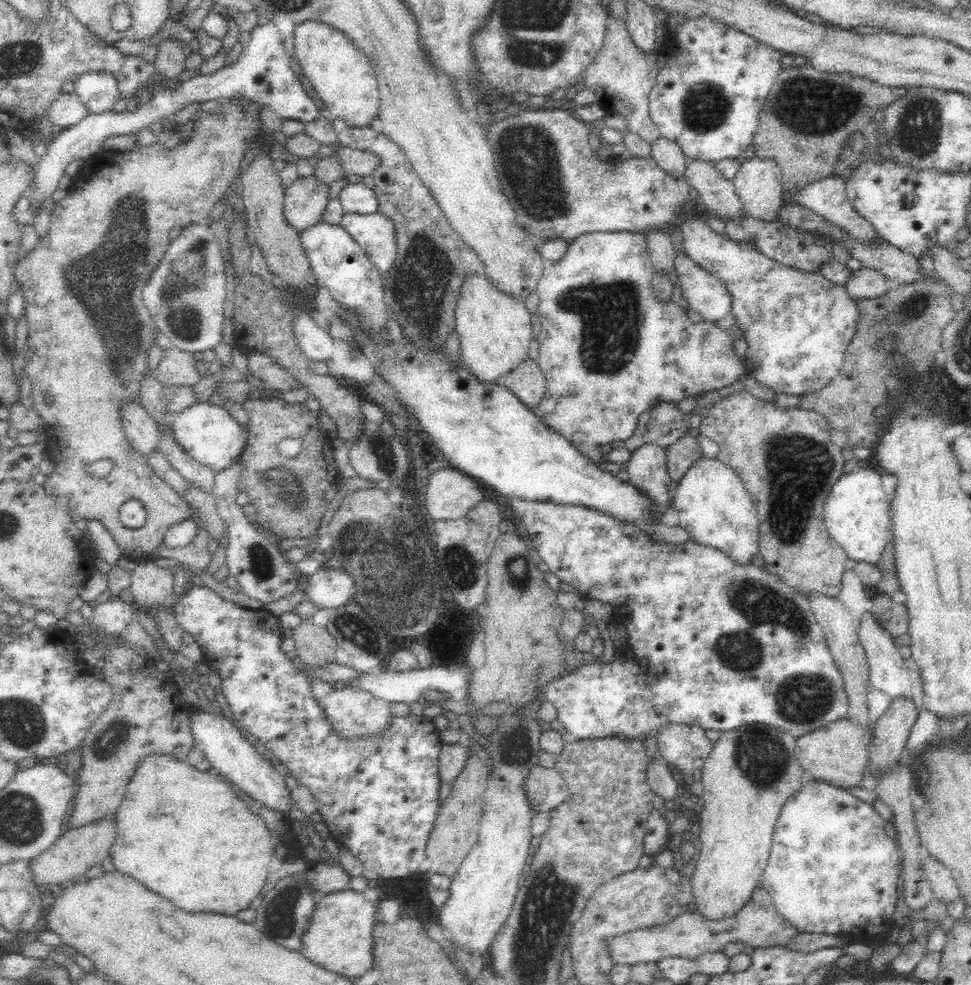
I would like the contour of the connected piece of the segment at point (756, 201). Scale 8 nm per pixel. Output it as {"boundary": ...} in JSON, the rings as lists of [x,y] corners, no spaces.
{"boundary":[[[756,156],[746,159],[732,181],[748,217],[764,222],[781,220],[784,189],[776,163]]]}

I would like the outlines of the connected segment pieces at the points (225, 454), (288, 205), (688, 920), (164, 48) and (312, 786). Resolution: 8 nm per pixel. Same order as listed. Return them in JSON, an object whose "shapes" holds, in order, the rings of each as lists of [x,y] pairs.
{"shapes":[[[[194,402],[180,413],[171,416],[171,429],[174,431],[176,440],[198,462],[208,465],[214,472],[229,469],[245,449],[249,437],[249,423],[242,424],[228,413],[226,408],[216,406],[212,402]]],[[[317,174],[298,176],[285,188],[285,217],[294,228],[302,231],[320,221],[328,202],[330,202],[330,182],[322,180]]],[[[761,886],[756,888],[750,902],[734,916],[720,922],[708,921],[691,909],[684,909],[664,926],[622,932],[604,938],[606,955],[614,964],[631,965],[636,962],[657,962],[666,956],[698,956],[702,952],[723,950],[728,942],[744,942],[755,948],[782,946],[797,930],[777,911],[770,894]]],[[[169,38],[160,42],[158,54],[153,63],[156,76],[177,80],[186,68],[186,58],[179,39]]],[[[193,582],[187,589],[184,595],[174,598],[173,602],[175,617],[178,619],[180,626],[184,631],[190,632],[197,641],[204,654],[204,662],[207,663],[210,670],[216,670],[221,676],[220,692],[226,698],[229,704],[230,711],[234,715],[236,721],[241,726],[249,730],[256,738],[260,739],[268,751],[285,764],[290,771],[290,775],[297,779],[297,783],[308,786],[308,789],[314,795],[316,802],[319,804],[318,812],[322,815],[322,822],[326,825],[328,832],[340,844],[346,847],[357,858],[358,863],[369,868],[372,872],[376,872],[382,879],[390,880],[391,878],[404,878],[418,872],[420,863],[427,860],[427,844],[430,840],[430,835],[436,828],[436,820],[440,816],[440,810],[444,808],[443,800],[440,799],[440,788],[442,777],[440,777],[440,754],[443,742],[440,738],[440,731],[432,723],[431,719],[423,713],[418,714],[408,713],[406,716],[394,716],[390,714],[386,718],[386,724],[382,728],[378,728],[378,732],[374,734],[346,734],[343,736],[334,728],[334,724],[329,721],[326,707],[312,694],[308,677],[298,672],[297,664],[293,657],[286,655],[280,648],[282,639],[282,630],[278,624],[278,618],[272,616],[266,610],[252,610],[252,605],[243,603],[237,604],[233,601],[226,601],[214,591],[199,582]]]]}

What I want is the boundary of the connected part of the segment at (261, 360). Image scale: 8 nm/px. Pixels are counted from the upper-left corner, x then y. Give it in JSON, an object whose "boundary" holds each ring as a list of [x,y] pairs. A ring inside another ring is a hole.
{"boundary":[[[252,352],[248,357],[249,370],[255,377],[261,379],[271,391],[279,390],[282,393],[292,388],[307,388],[308,397],[313,395],[309,392],[309,386],[292,374],[283,364],[280,364],[275,358],[264,353]]]}

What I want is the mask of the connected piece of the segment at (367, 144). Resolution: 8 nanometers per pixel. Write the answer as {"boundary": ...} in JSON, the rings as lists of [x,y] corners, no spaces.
{"boundary":[[[331,119],[342,146],[371,150],[383,158],[372,175],[379,211],[391,217],[397,232],[397,260],[388,276],[382,277],[382,281],[388,278],[383,294],[390,319],[402,326],[420,347],[442,345],[455,327],[456,298],[462,280],[473,271],[484,272],[484,259],[452,228],[400,146],[371,126],[350,126],[342,119]]]}

